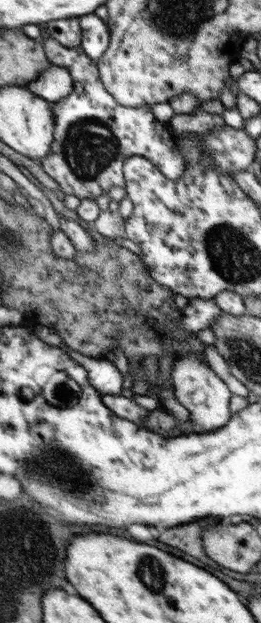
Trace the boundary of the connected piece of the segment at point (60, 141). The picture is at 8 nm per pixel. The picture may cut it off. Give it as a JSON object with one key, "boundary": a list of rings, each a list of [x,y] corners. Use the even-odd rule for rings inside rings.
{"boundary":[[[52,38],[44,40],[43,46],[48,48],[48,56],[54,54],[64,68],[70,64],[74,70],[76,66],[88,63],[86,70],[72,72],[72,91],[50,104],[54,114],[54,139],[51,152],[43,160],[38,160],[42,170],[64,194],[72,194],[78,199],[95,199],[100,194],[108,194],[108,190],[114,186],[125,188],[122,162],[130,155],[143,156],[151,161],[168,180],[182,176],[186,163],[180,152],[174,150],[168,130],[152,116],[149,106],[127,108],[120,105],[99,79],[99,68],[96,67],[98,59],[89,58],[80,48],[58,44],[52,48]]]}

